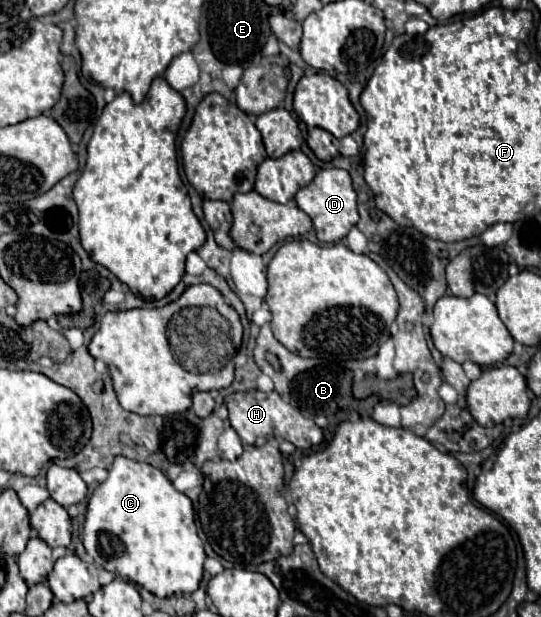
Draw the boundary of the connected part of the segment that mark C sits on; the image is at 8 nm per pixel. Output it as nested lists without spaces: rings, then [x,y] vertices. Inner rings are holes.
[[[124,456],[114,458],[108,478],[94,490],[88,502],[82,542],[86,552],[94,558],[98,566],[134,580],[160,598],[170,598],[178,592],[192,594],[200,586],[206,552],[196,530],[192,500],[186,494],[178,492],[166,478],[166,474],[162,474],[162,470],[146,462],[136,462]]]

